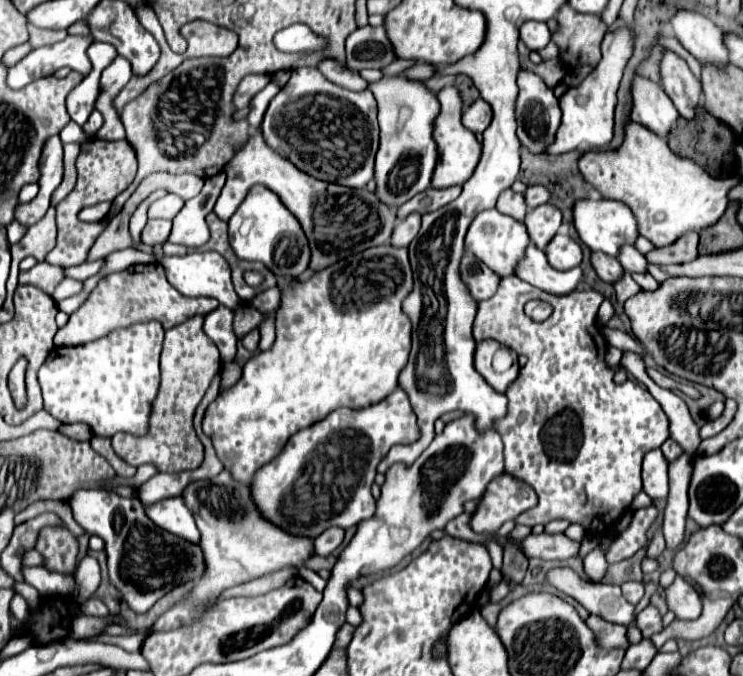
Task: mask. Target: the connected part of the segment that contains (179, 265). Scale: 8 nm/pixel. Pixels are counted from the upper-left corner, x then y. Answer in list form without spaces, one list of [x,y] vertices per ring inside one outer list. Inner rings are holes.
[[[206,251],[206,253],[190,253],[184,257],[164,257],[160,263],[164,265],[166,277],[172,283],[172,287],[176,287],[180,293],[188,297],[214,297],[228,309],[236,309],[238,305],[242,305],[230,281],[230,267],[220,253]]]

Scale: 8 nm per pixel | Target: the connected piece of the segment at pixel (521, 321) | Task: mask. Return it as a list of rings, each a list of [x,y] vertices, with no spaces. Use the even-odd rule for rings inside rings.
[[[508,275],[500,281],[500,287],[496,291],[494,297],[486,299],[486,301],[480,301],[480,307],[478,307],[478,315],[476,315],[476,321],[474,321],[474,339],[476,341],[484,341],[484,339],[496,339],[500,343],[504,343],[508,349],[516,351],[518,355],[526,355],[528,357],[528,363],[520,368],[518,379],[510,385],[510,389],[506,391],[506,397],[508,397],[508,415],[496,425],[498,427],[498,433],[504,441],[504,471],[524,483],[528,483],[536,495],[538,495],[538,505],[534,509],[528,509],[524,511],[522,515],[516,517],[516,523],[520,525],[528,525],[528,527],[534,527],[538,523],[546,525],[548,521],[552,519],[568,519],[570,523],[580,523],[584,525],[586,529],[592,529],[592,533],[598,533],[598,535],[604,535],[610,531],[612,523],[616,523],[620,519],[620,515],[624,511],[630,509],[630,503],[634,499],[634,495],[642,489],[642,479],[640,479],[640,467],[642,467],[642,457],[652,451],[652,449],[658,449],[666,439],[668,439],[668,419],[660,407],[660,403],[648,393],[646,387],[642,387],[640,383],[634,383],[634,381],[626,381],[622,385],[614,383],[614,371],[606,365],[604,361],[604,351],[608,347],[608,343],[604,341],[602,333],[600,333],[600,327],[598,327],[598,309],[602,305],[604,297],[598,293],[598,291],[574,291],[570,295],[552,295],[552,293],[546,293],[542,289],[536,289],[532,285],[528,285],[526,281],[522,281],[520,277],[516,275]],[[532,299],[544,299],[552,305],[552,315],[546,319],[546,321],[534,321],[530,319],[526,313],[524,313],[524,305]]]

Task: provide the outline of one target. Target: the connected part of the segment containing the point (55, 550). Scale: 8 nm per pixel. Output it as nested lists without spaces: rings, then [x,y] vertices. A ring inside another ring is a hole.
[[[42,529],[36,549],[44,555],[44,567],[60,573],[72,573],[76,565],[78,543],[68,529]]]

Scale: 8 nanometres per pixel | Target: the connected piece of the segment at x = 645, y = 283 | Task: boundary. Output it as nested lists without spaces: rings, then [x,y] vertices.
[[[634,273],[632,279],[644,289],[644,291],[656,291],[660,287],[660,283],[652,277],[652,275],[644,275],[644,273]]]

